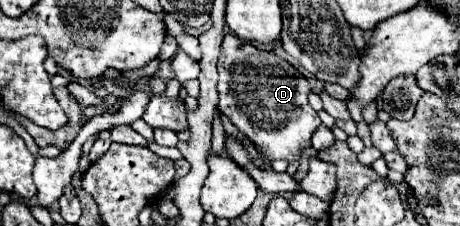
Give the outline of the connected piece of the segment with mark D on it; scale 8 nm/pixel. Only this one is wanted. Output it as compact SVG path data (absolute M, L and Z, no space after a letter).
M225 34L219 70L219 110L257 146L267 162L285 160L289 164L299 162L305 148L311 146L313 132L321 126L319 114L309 106L311 86L303 74L293 66L265 50L255 48L239 40L233 34Z

